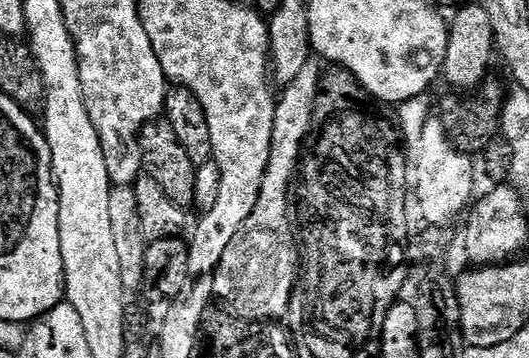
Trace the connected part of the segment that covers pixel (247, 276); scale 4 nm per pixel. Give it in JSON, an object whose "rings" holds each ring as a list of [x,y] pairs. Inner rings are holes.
{"rings":[[[275,175],[263,180],[261,195],[257,199],[257,207],[253,207],[253,215],[245,219],[245,223],[233,235],[229,247],[221,255],[219,265],[215,269],[215,297],[228,310],[247,319],[283,319],[291,308],[291,296],[295,290],[301,272],[301,250],[297,244],[297,234],[289,216],[289,185]]]}

